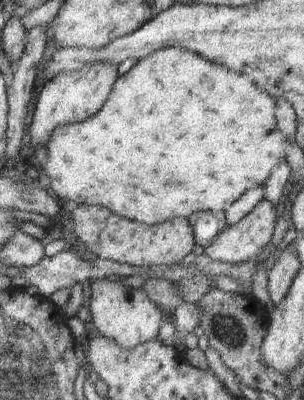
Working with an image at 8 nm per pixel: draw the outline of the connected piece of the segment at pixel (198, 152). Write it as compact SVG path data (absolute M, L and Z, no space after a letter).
M167 47L152 52L149 56L138 61L128 72L118 76L111 89L107 102L105 102L103 108L99 109L99 112L96 112L93 116L90 116L85 120L61 125L60 127L55 128L44 146L47 149L45 162L37 165L43 168L43 174L49 178L51 194L61 203L67 204L68 202L73 201L78 205L97 205L108 208L112 213L119 214L119 216L128 218L129 220L134 220L146 225L156 225L165 222L165 220L171 220L171 218L175 218L175 216L187 218L187 216L191 216L191 214L195 214L195 212L199 212L199 210L221 211L224 213L248 188L254 187L255 185L264 186L273 167L276 167L279 163L288 164L288 143L286 142L286 138L287 137L278 129L278 121L276 120L276 102L265 91L261 90L256 84L253 84L245 75L242 75L241 73L235 74L235 72L231 72L231 69L227 68L225 65L217 63L211 64L210 60L204 59L203 56L196 52L191 52L181 47Z

